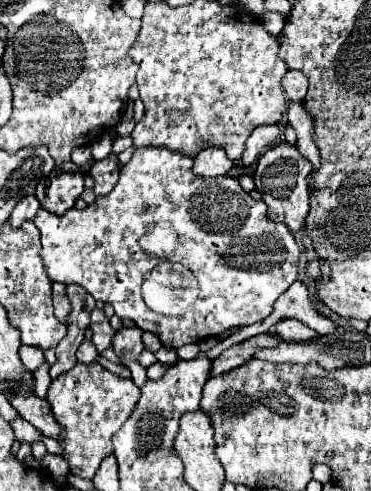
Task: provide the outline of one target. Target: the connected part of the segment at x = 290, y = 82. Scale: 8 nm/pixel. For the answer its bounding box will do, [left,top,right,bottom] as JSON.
[281,71,307,101]

